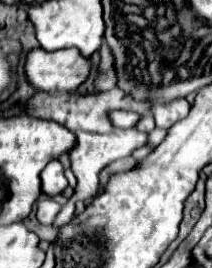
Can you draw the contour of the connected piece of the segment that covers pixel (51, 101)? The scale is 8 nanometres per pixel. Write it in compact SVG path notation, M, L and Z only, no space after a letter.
M109 89L99 93L45 93L37 91L31 99L25 101L25 115L33 115L37 119L49 119L65 125L71 133L77 135L77 145L69 151L71 169L77 177L77 187L81 191L75 191L77 201L87 201L97 195L99 191L99 171L121 157L129 157L133 149L139 149L147 143L147 135L137 129L119 129L111 123L109 113L123 109L123 111L137 111L145 113L151 107L151 103L137 103L121 89Z

